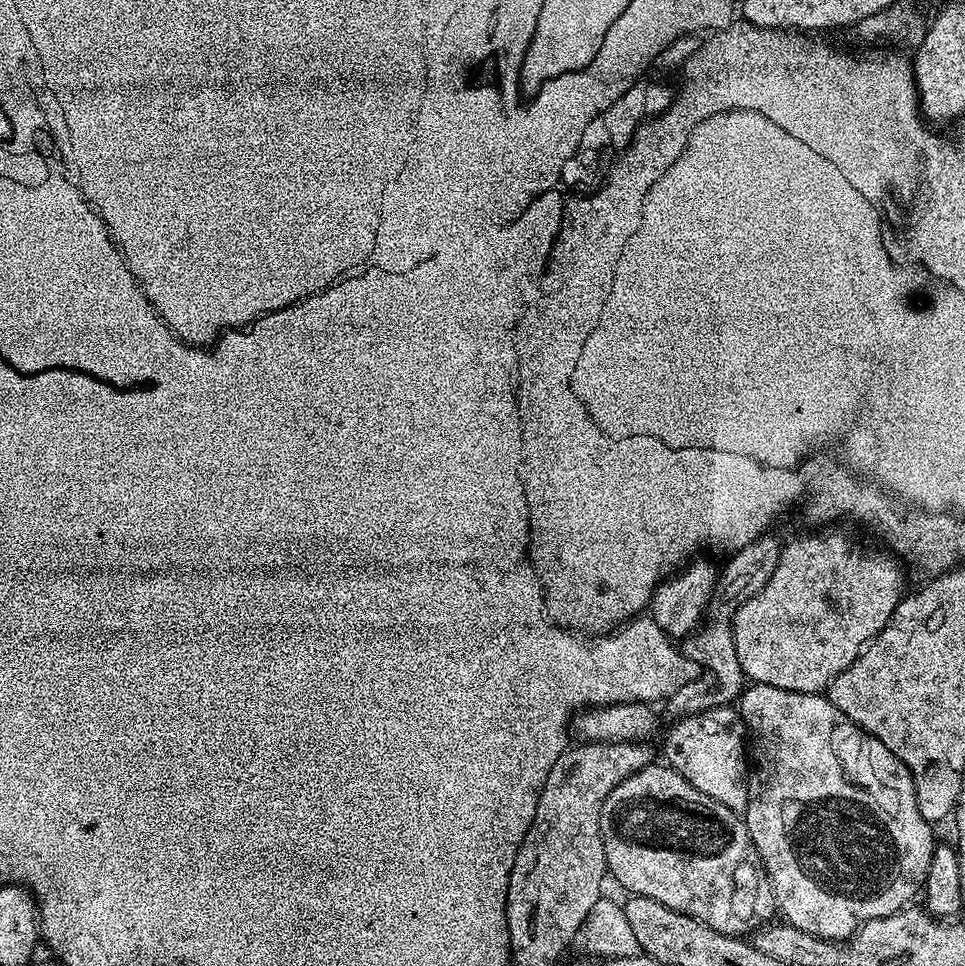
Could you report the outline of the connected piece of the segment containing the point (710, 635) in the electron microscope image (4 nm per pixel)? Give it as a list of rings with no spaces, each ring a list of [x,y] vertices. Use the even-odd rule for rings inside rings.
[[[765,534],[754,538],[750,546],[731,553],[727,557],[728,565],[719,569],[716,578],[716,589],[706,609],[706,619],[701,627],[688,636],[683,637],[682,651],[686,658],[700,664],[700,676],[694,682],[686,682],[676,693],[669,696],[666,707],[673,712],[673,717],[679,718],[698,714],[707,708],[722,708],[731,705],[746,687],[746,677],[738,662],[738,650],[734,650],[734,634],[732,619],[741,604],[745,604],[758,590],[770,582],[770,574],[774,574],[774,566],[778,566],[778,558],[782,540],[773,534]]]

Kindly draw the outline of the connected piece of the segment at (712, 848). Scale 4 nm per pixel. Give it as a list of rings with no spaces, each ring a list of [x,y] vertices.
[[[653,762],[648,767],[638,770],[638,774],[626,778],[626,782],[619,784],[608,795],[606,802],[602,806],[600,829],[602,830],[604,853],[606,854],[611,879],[613,876],[625,888],[625,893],[654,898],[654,902],[662,902],[662,906],[670,906],[670,910],[686,914],[690,918],[694,918],[698,922],[702,922],[727,936],[743,937],[745,934],[755,932],[758,928],[763,928],[777,915],[776,895],[772,889],[768,871],[764,869],[764,864],[760,861],[760,855],[750,838],[748,827],[745,826],[741,813],[731,812],[726,806],[722,806],[722,802],[714,802],[714,798],[710,798],[698,791],[694,786],[690,786],[690,782],[686,782],[686,778],[682,778],[682,774],[678,774],[670,766],[665,766],[663,763],[660,763],[660,765],[659,763]]]

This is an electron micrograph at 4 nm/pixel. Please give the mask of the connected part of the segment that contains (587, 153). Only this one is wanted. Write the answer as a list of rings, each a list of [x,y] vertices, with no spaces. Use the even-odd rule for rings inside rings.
[[[641,79],[639,84],[630,86],[630,90],[626,90],[626,94],[618,98],[618,102],[614,102],[606,111],[598,114],[598,118],[594,118],[590,126],[586,126],[579,148],[564,164],[562,177],[564,184],[570,180],[584,180],[584,176],[595,174],[601,167],[600,156],[627,148],[628,143],[632,141],[632,135],[639,130],[645,120],[660,115],[672,105],[673,89],[671,87],[668,89],[666,85],[659,84],[656,80],[648,79]]]

